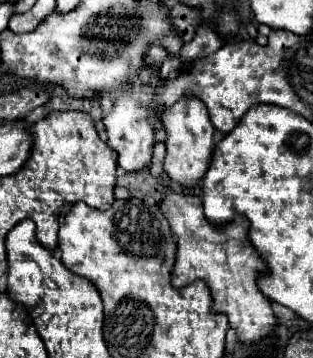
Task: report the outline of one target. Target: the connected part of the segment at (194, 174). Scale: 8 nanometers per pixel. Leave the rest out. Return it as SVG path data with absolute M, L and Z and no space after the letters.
M184 95L174 105L164 105L158 111L158 115L160 115L162 127L166 131L164 171L168 173L168 177L174 183L180 183L180 185L186 185L186 187L196 185L200 181L200 177L206 173L212 149L214 149L214 141L212 141L214 127L210 125L206 105L194 95Z

